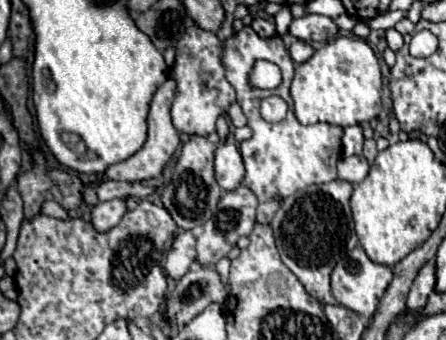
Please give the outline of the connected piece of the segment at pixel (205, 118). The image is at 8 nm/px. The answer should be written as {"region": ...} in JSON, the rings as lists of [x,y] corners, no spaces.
{"region":[[[194,24],[188,26],[176,44],[176,60],[170,68],[170,78],[176,82],[176,96],[172,102],[172,122],[176,130],[196,136],[208,136],[214,132],[220,112],[226,112],[230,102],[236,100],[236,92],[224,78],[224,66],[220,64],[218,36]]]}

